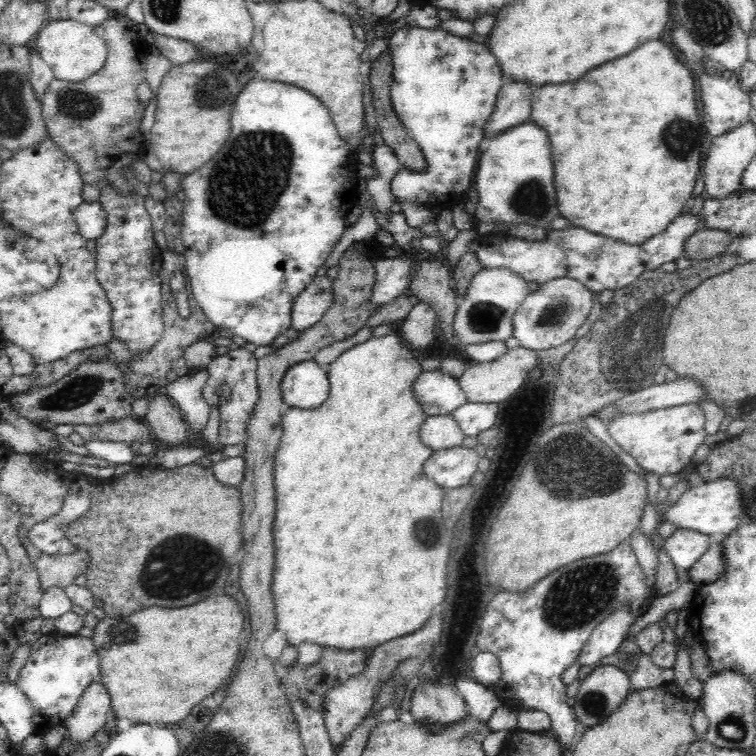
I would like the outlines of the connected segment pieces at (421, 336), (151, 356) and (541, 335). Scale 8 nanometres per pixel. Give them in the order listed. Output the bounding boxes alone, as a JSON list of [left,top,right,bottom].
[[399,301,434,350],[124,247,220,398],[513,277,592,351]]

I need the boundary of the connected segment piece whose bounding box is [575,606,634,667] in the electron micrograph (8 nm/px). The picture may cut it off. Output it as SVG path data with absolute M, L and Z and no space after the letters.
M620 606L616 612L612 612L602 624L598 624L590 638L581 649L576 664L580 667L591 667L601 662L603 658L614 655L620 647L620 643L627 638L627 631L634 622L629 606Z

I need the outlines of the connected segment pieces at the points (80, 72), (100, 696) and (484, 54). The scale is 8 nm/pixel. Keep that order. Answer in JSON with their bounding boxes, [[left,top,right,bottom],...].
[[36,19,109,83],[62,681,110,743],[371,16,504,213]]

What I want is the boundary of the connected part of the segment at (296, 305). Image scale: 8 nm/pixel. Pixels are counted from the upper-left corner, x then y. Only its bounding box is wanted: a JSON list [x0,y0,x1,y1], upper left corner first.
[290,277,333,331]

